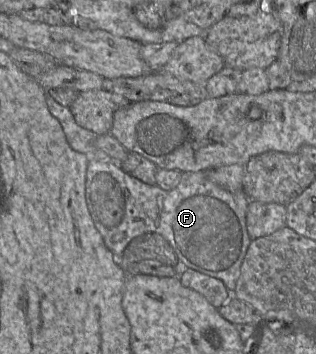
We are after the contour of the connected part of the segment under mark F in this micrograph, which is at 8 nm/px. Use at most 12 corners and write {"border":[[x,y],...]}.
{"border":[[92,159],[85,198],[115,257],[158,233],[235,290],[249,199],[184,172],[165,191]]}

